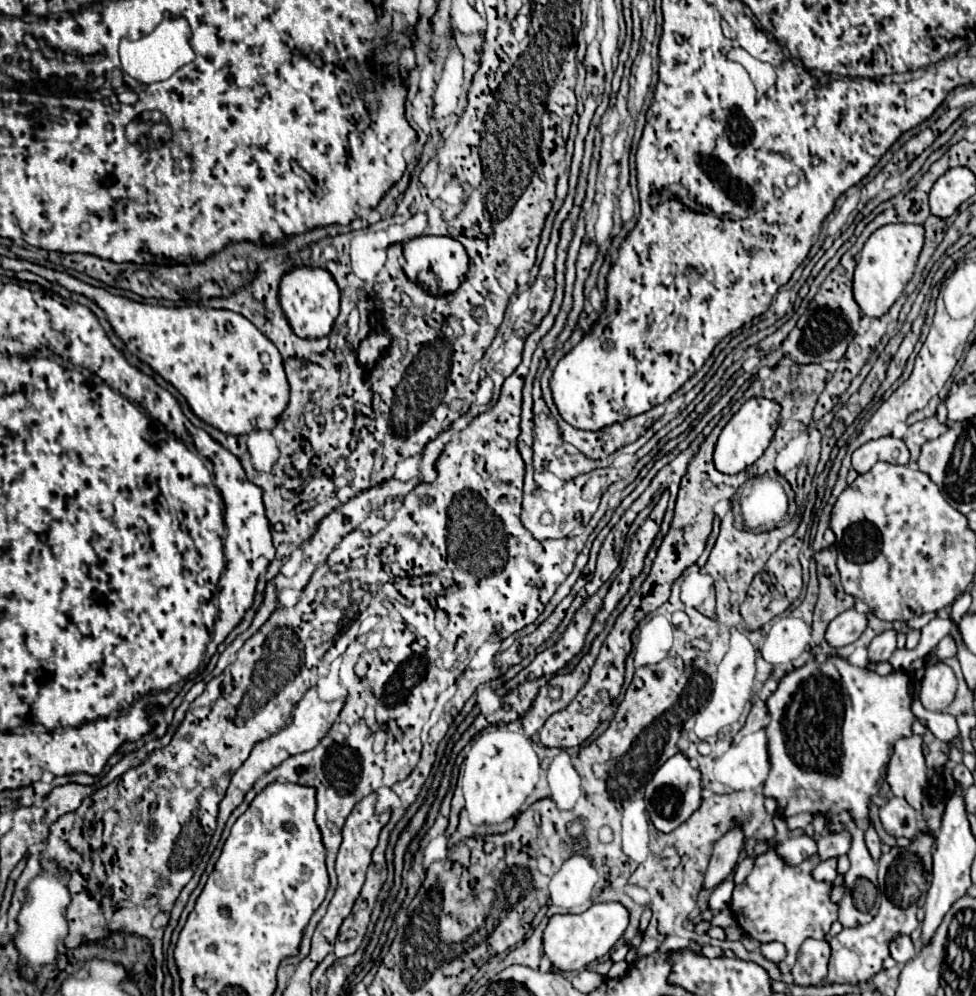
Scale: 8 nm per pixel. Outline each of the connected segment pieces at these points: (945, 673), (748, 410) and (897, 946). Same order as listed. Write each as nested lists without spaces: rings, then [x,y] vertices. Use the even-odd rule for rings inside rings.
[[[938,661],[934,665],[926,665],[926,673],[920,687],[920,701],[928,711],[946,711],[954,701],[956,693],[956,675],[944,663]]]
[[[764,397],[748,399],[722,429],[714,447],[714,467],[720,473],[728,473],[728,475],[740,473],[742,469],[750,467],[766,451],[770,439],[774,437],[774,431],[778,427],[778,415],[780,415],[780,405],[776,401]]]
[[[908,935],[898,937],[890,943],[890,955],[896,959],[896,963],[906,963],[916,955],[916,949],[912,945],[912,939]]]

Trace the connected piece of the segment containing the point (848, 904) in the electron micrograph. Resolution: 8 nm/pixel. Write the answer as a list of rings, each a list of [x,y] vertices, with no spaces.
[[[850,893],[848,897],[844,897],[838,905],[840,905],[838,921],[840,921],[844,927],[856,927],[856,925],[860,925],[860,923],[868,923],[868,921],[874,917],[874,911],[862,913],[862,911],[854,905],[852,893]]]

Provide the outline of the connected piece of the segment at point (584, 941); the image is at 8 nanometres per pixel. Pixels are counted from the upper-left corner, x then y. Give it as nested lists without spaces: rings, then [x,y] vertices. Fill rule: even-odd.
[[[596,903],[584,913],[552,915],[542,937],[544,955],[550,959],[552,967],[560,971],[582,971],[592,961],[602,959],[622,937],[626,927],[628,927],[628,911],[620,903]]]

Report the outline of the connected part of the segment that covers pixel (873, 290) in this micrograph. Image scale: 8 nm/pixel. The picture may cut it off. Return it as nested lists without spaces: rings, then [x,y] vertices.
[[[904,223],[882,225],[868,237],[860,253],[860,261],[856,263],[852,281],[854,301],[858,303],[860,311],[866,317],[882,317],[896,303],[896,299],[902,295],[904,287],[914,275],[914,265],[922,251],[922,243],[924,243],[922,225],[904,225]]]

